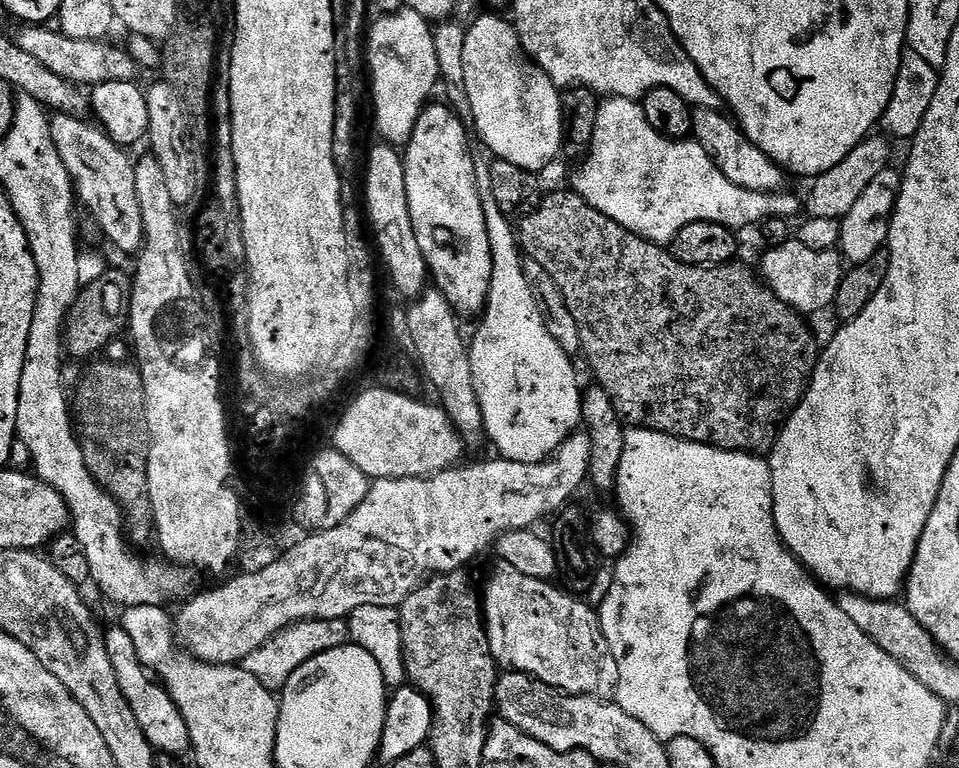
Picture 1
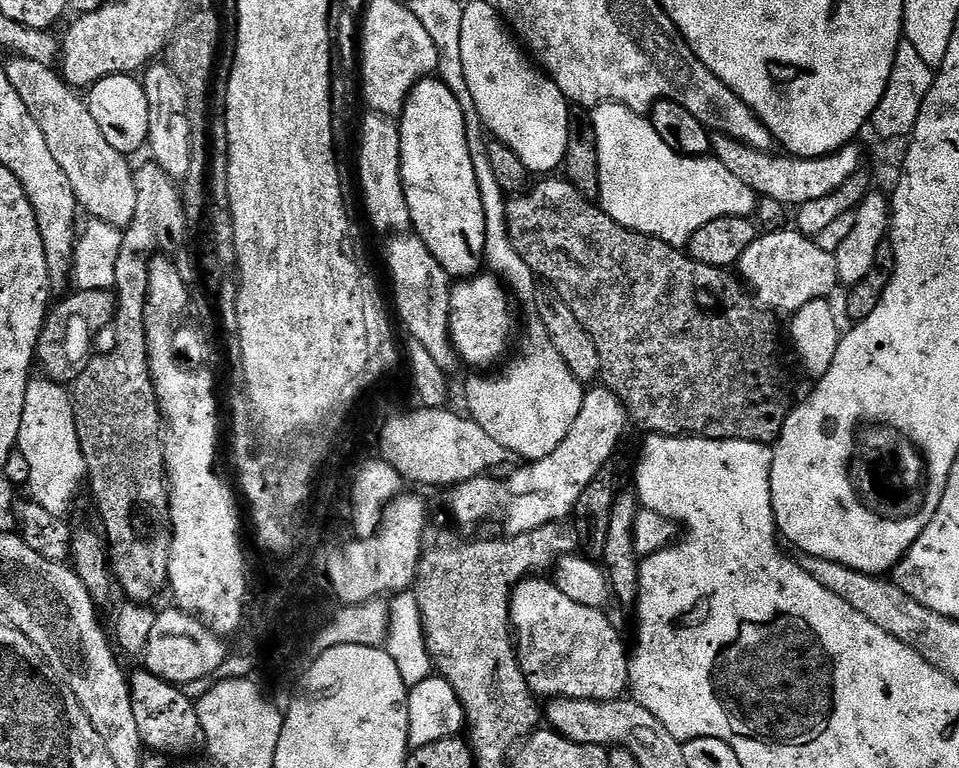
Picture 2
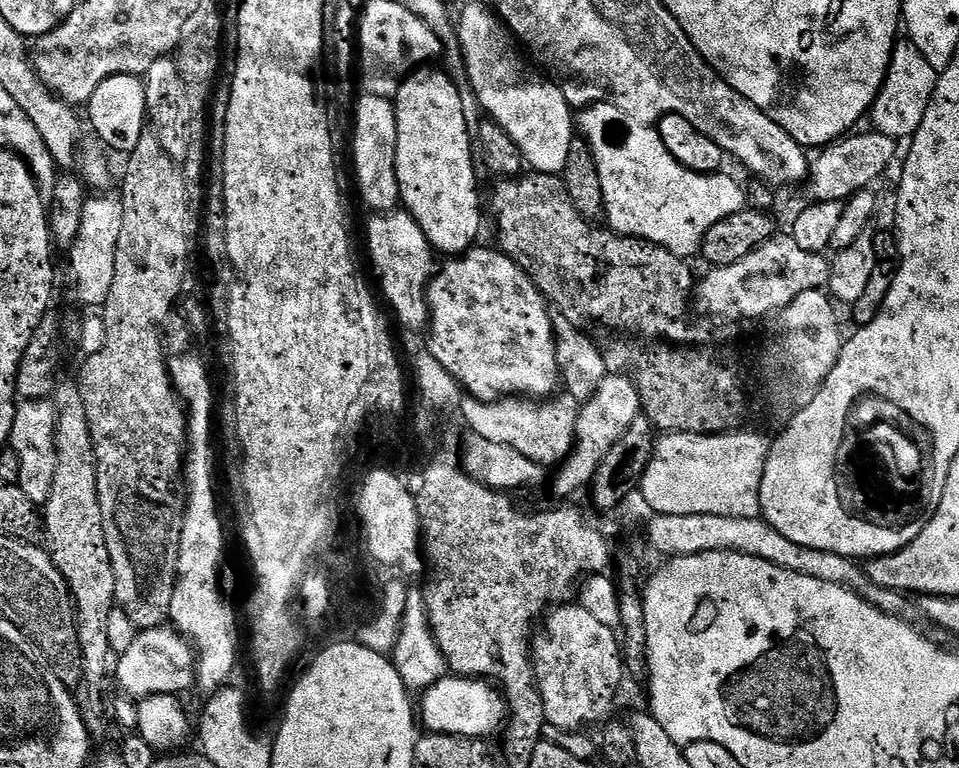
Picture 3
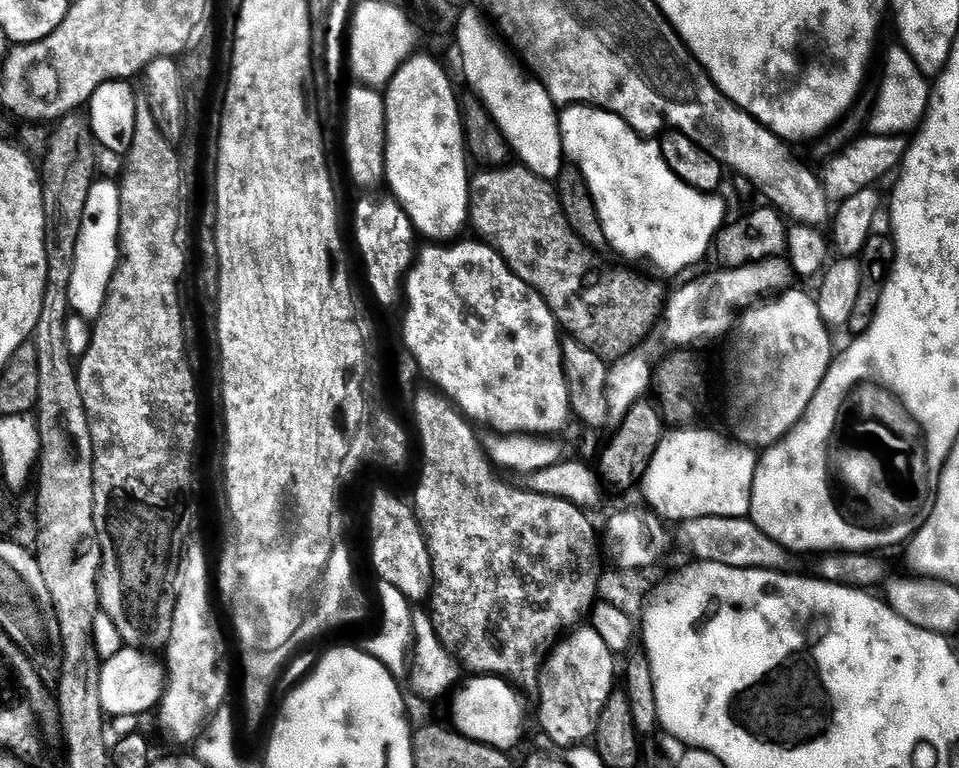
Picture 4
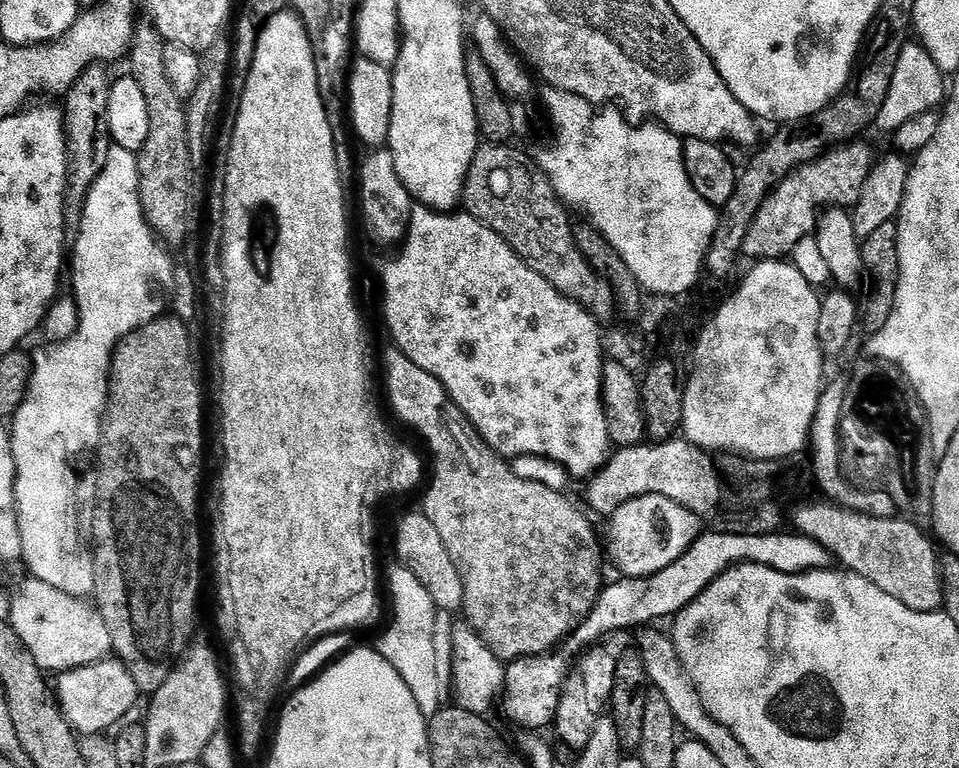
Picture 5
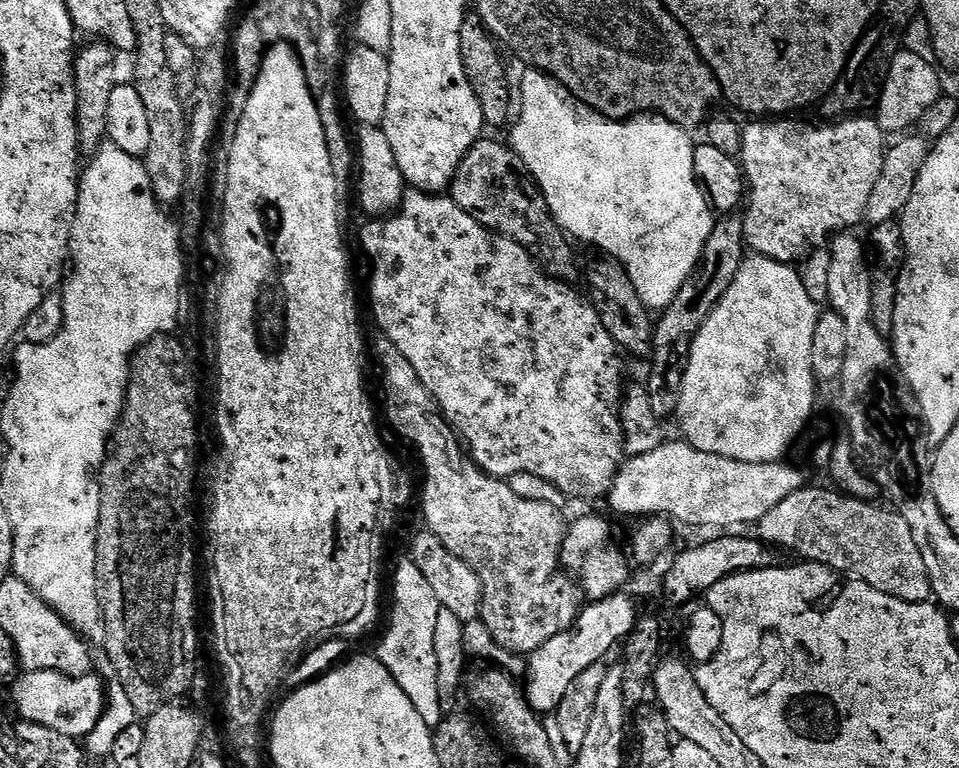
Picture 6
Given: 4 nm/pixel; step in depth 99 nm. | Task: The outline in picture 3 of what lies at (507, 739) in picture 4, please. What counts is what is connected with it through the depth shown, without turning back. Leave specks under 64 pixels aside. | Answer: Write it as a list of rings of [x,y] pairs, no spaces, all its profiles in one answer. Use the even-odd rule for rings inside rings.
[[[447,676],[423,691],[422,718],[425,728],[433,735],[466,736],[485,739],[484,736],[503,727],[507,706],[503,695],[482,678]]]

